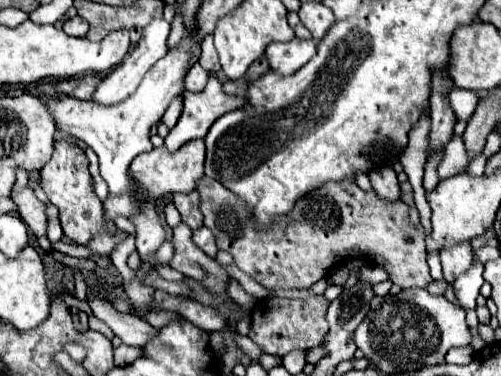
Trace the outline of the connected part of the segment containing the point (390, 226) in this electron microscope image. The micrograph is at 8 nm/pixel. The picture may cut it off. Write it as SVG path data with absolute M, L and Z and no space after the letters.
M204 176L196 190L202 194L204 226L214 232L218 250L230 252L234 264L266 290L306 290L320 278L328 278L328 272L344 258L358 254L378 262L400 288L424 288L432 282L417 208L404 202L382 202L374 192L360 190L356 182L322 186L310 198L302 198L290 218L282 218L268 234L258 234L250 226L250 218L242 214L242 202L220 182Z

